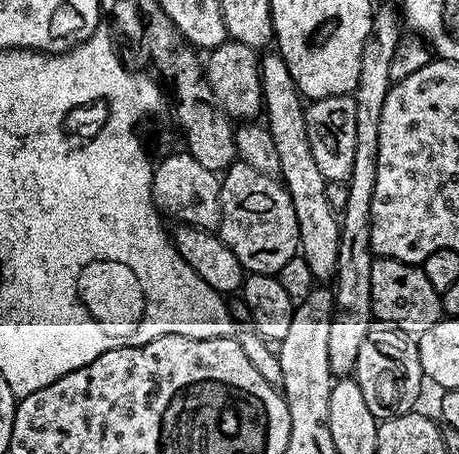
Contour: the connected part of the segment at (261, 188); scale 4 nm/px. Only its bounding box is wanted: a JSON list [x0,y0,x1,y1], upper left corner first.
[217,162,300,275]

